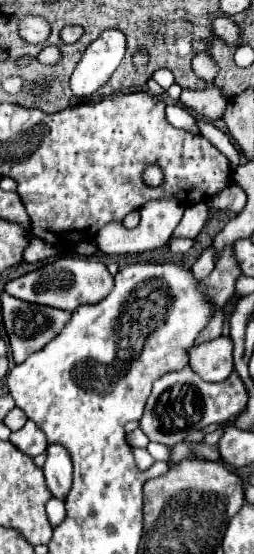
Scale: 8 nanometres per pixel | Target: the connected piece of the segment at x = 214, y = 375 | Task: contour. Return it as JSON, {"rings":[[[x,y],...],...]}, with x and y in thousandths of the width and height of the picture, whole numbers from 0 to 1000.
{"rings":[[[854,608],[839,616],[760,623],[744,634],[744,662],[807,688],[878,688],[917,670],[917,616]]]}

